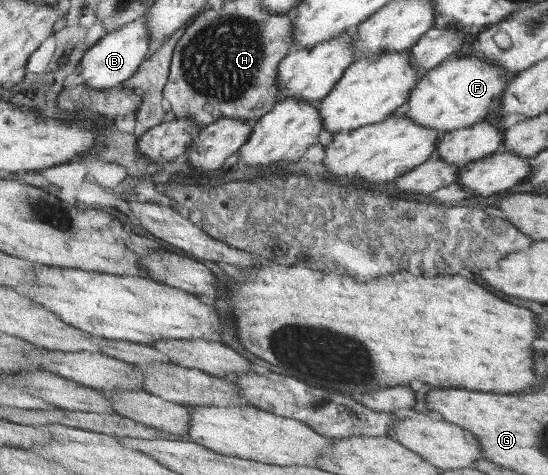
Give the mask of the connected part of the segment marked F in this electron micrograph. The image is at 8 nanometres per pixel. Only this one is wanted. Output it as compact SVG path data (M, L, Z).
M461 56L438 64L423 74L411 92L406 110L400 108L397 116L411 118L412 122L446 133L473 126L489 112L500 106L501 92L512 78L510 74L491 62L475 56Z

